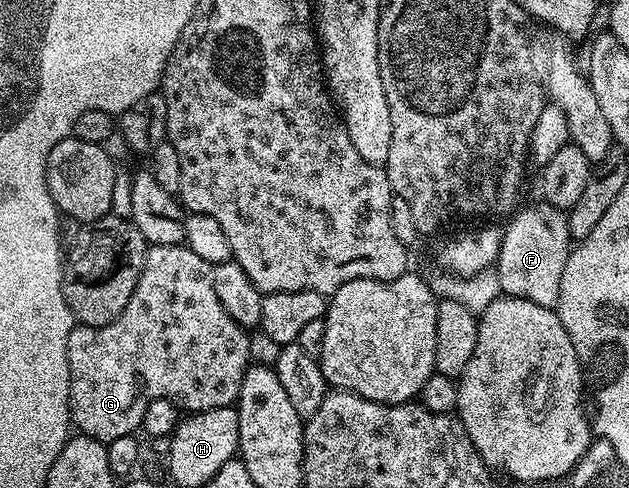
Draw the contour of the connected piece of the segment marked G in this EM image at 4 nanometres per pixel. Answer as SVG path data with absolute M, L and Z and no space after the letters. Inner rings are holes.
M153 244L146 254L146 262L142 266L138 286L134 286L134 294L130 294L130 302L126 302L126 310L122 310L122 314L118 314L118 318L114 318L114 322L106 326L101 328L76 326L68 336L68 369L70 370L68 414L71 427L81 436L89 436L109 445L112 440L122 438L123 435L133 435L143 425L146 406L150 406L150 402L158 398L166 398L174 402L177 408L188 414L233 406L236 399L240 397L240 387L251 360L249 333L241 324L234 322L234 318L230 318L226 310L222 310L222 302L218 302L218 294L214 294L212 265L198 258L198 254L194 254L194 250L190 250L184 244Z

